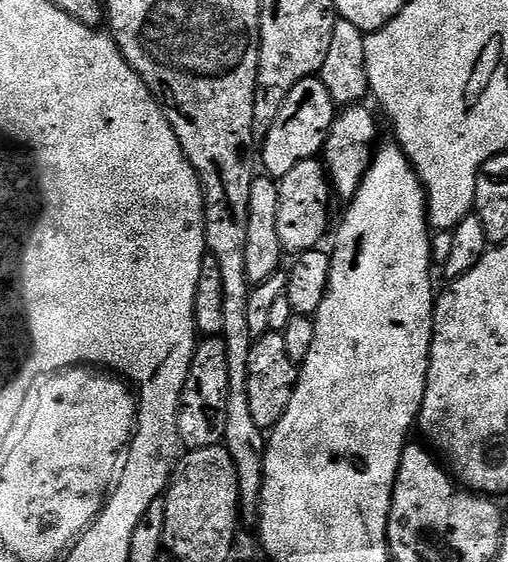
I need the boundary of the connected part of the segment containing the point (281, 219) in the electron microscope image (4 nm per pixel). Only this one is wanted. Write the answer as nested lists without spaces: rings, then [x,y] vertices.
[[[312,159],[297,163],[289,175],[278,178],[279,202],[277,203],[277,235],[284,254],[298,255],[316,248],[327,233],[331,221],[333,190],[322,160]]]

